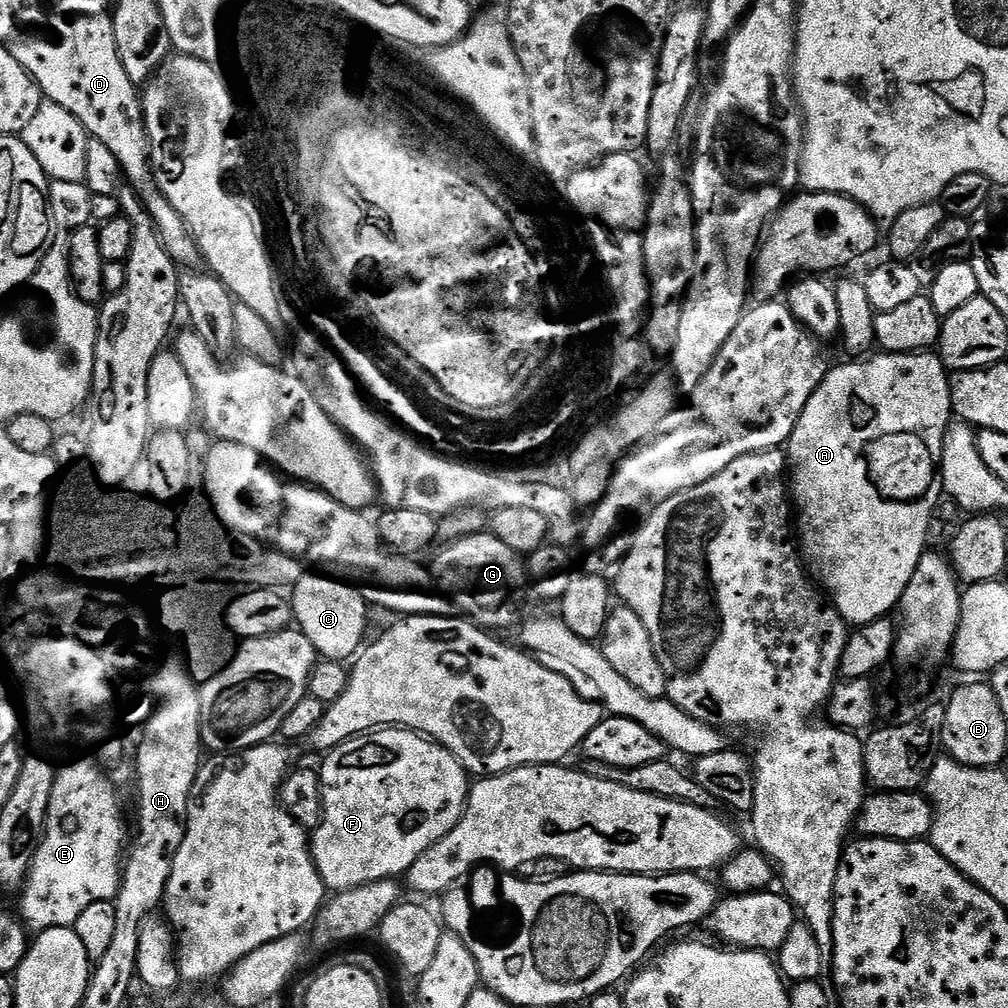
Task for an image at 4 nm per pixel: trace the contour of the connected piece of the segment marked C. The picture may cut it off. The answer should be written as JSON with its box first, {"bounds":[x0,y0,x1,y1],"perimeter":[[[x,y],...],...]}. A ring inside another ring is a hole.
{"bounds":[290,575,370,662],"perimeter":[[[301,575],[291,589],[290,603],[299,631],[310,638],[317,653],[325,661],[348,662],[361,651],[365,643],[370,605],[359,587],[340,580],[331,580],[328,576]]]}

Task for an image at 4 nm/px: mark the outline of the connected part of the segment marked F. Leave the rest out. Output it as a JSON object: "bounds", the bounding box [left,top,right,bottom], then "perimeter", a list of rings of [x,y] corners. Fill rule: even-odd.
{"bounds":[310,726,470,893],"perimeter":[[[385,726],[379,730],[366,732],[363,736],[353,736],[351,740],[342,742],[338,747],[333,748],[323,757],[323,760],[324,765],[319,765],[318,771],[324,799],[324,821],[318,826],[316,832],[311,833],[310,847],[312,860],[316,864],[325,889],[331,890],[333,893],[366,886],[370,882],[403,877],[408,868],[414,866],[414,862],[418,862],[418,858],[422,854],[426,854],[426,850],[430,850],[443,836],[450,834],[450,830],[454,830],[454,826],[462,818],[464,807],[468,805],[470,776],[457,756],[450,750],[446,750],[441,744],[436,743],[435,740],[419,732],[409,732],[403,726]]]}

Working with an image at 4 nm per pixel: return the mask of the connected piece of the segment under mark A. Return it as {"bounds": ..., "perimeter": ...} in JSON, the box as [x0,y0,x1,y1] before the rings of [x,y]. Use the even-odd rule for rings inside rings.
{"bounds":[786,351,954,626],"perimeter":[[[931,351],[890,352],[879,355],[848,362],[852,364],[840,364],[837,368],[829,367],[824,373],[824,380],[814,390],[810,402],[806,402],[786,445],[786,460],[790,465],[790,492],[798,509],[798,544],[802,549],[803,563],[849,626],[885,619],[889,615],[888,611],[891,608],[893,611],[899,605],[902,594],[910,582],[910,574],[914,574],[921,554],[926,551],[927,544],[924,543],[928,540],[928,527],[932,524],[932,515],[940,504],[940,496],[942,500],[945,495],[944,440],[948,437],[948,425],[954,416],[950,372],[945,368],[939,355]]]}

